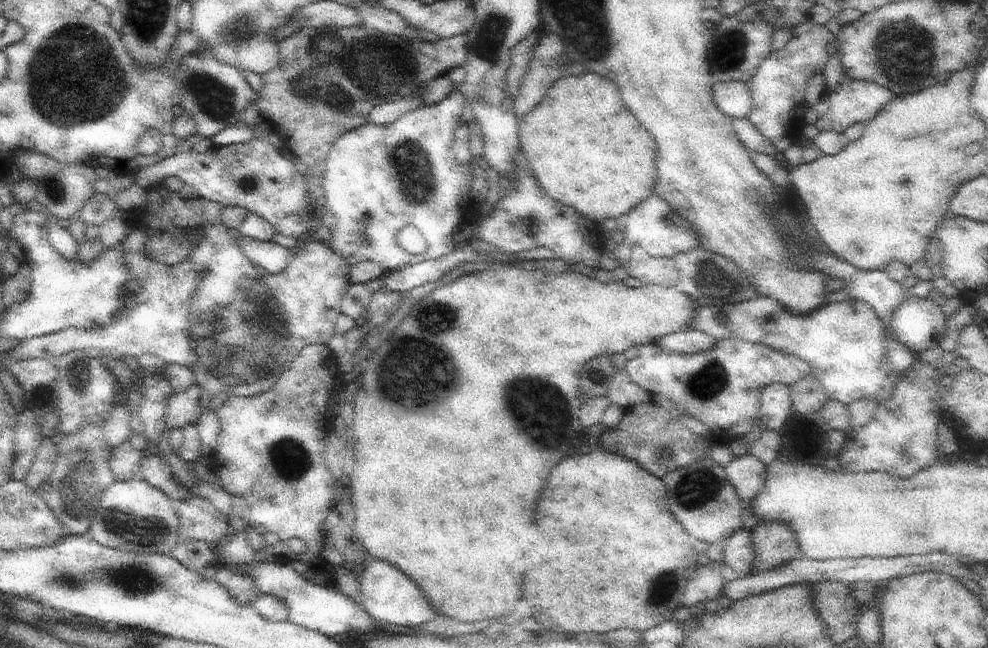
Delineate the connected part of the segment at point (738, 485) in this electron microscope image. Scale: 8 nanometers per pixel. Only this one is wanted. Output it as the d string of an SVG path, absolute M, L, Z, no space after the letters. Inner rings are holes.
M754 455L734 457L725 467L725 471L727 479L732 483L744 504L754 500L765 488L768 470L758 458L754 458Z

